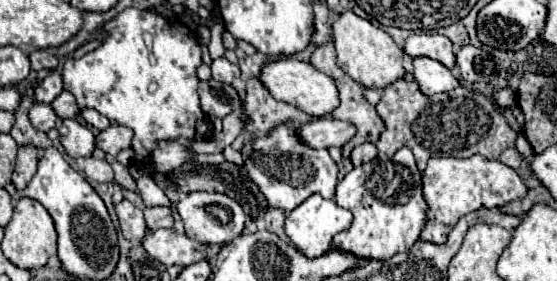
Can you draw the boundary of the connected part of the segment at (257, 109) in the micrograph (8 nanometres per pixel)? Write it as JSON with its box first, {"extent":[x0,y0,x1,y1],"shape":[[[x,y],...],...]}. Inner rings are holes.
{"extent":[242,78,314,134],"shape":[[[258,78],[246,82],[246,100],[242,108],[246,114],[244,130],[252,134],[268,134],[272,128],[286,122],[298,126],[308,120],[314,120],[312,114],[306,114],[286,102],[274,100]]]}

